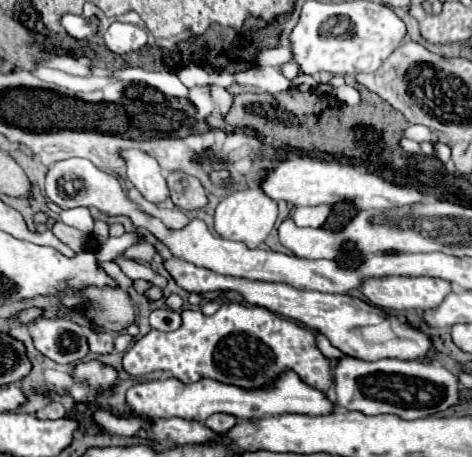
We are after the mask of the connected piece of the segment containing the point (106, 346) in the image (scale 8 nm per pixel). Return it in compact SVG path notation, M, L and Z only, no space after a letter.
M88 331L88 345L90 345L90 351L96 353L96 355L112 353L114 351L114 335Z

